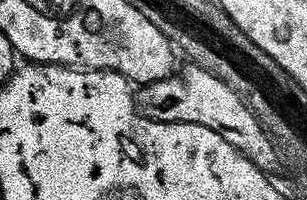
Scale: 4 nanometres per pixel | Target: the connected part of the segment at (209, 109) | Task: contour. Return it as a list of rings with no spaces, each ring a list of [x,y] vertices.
[[[192,64],[186,67],[182,74],[180,71],[174,77],[140,87],[135,94],[137,112],[152,122],[199,124],[203,128],[211,128],[211,132],[219,132],[231,148],[254,162],[259,169],[273,172],[276,166],[278,168],[279,157],[274,139],[261,126],[248,103],[210,72]]]

